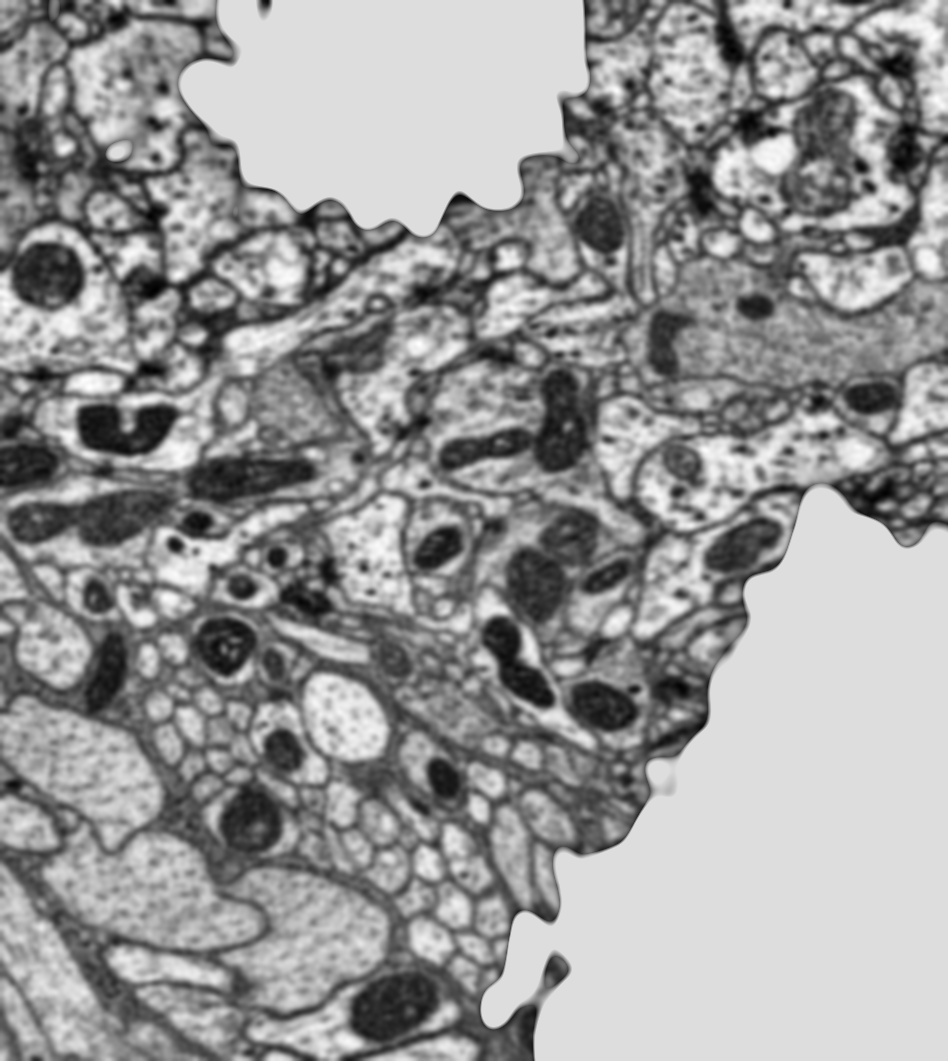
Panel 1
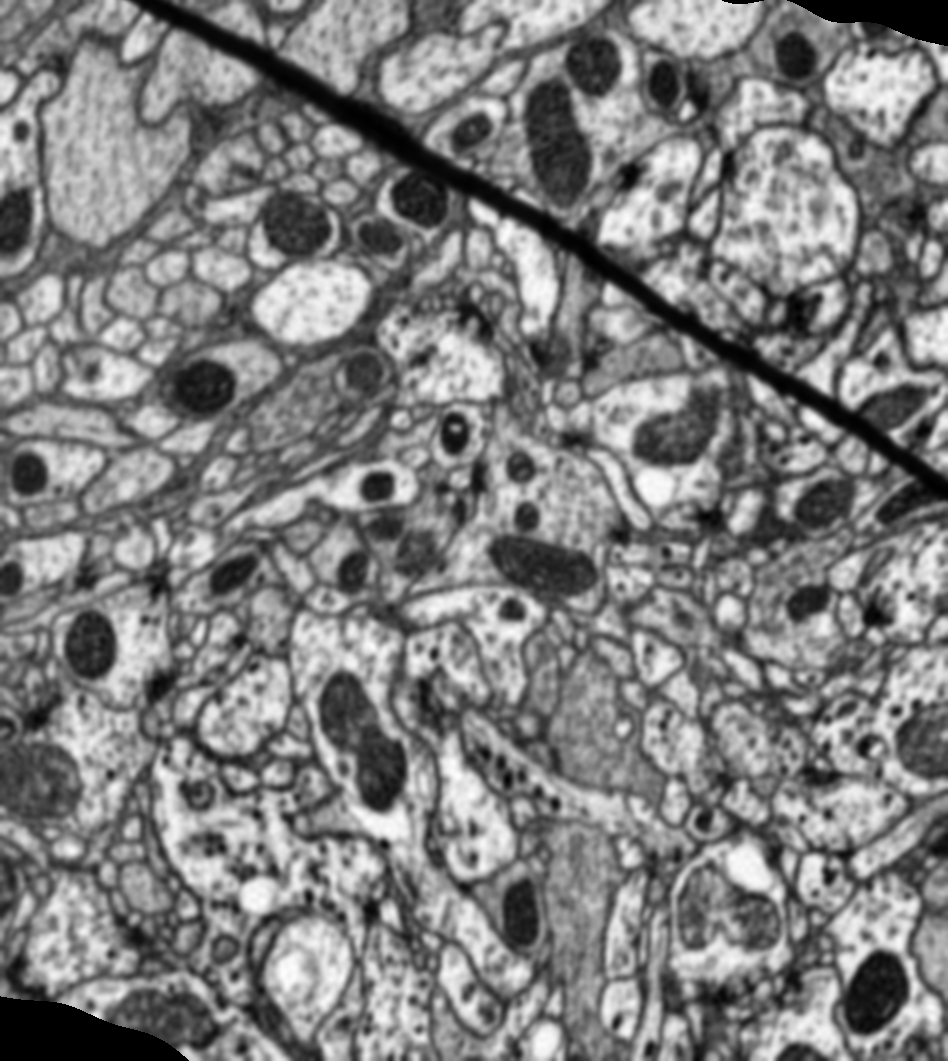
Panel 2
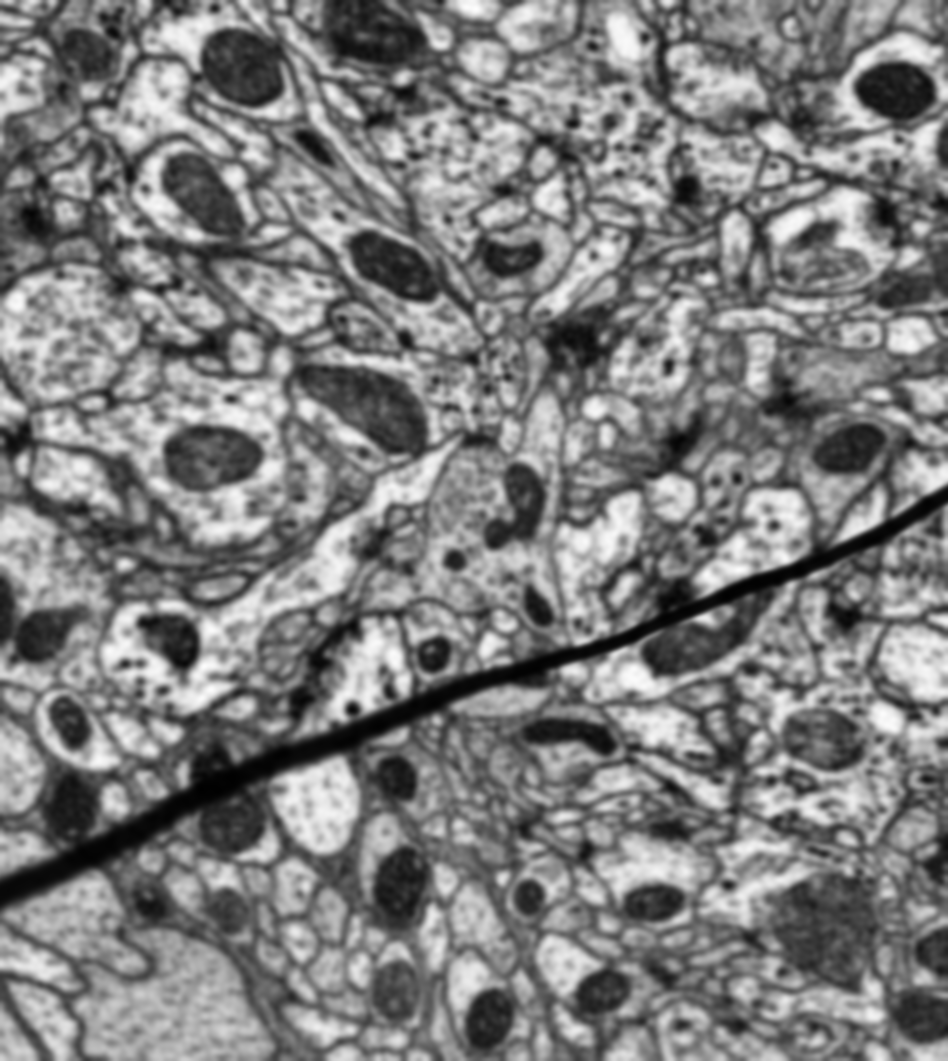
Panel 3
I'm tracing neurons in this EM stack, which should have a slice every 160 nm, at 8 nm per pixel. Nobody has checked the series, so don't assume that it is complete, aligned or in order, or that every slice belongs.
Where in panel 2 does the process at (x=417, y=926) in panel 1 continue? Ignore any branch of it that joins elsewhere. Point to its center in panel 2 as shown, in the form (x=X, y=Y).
(x=43, y=300)

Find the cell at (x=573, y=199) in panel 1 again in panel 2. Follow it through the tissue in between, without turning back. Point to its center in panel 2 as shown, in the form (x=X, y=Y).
(x=779, y=678)

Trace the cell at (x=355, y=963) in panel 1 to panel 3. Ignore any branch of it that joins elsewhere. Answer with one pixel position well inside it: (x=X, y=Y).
(x=199, y=989)

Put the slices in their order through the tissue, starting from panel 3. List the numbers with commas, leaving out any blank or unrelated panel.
3, 2, 1

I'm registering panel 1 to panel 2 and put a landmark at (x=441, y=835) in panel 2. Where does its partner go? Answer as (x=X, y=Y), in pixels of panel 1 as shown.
(x=825, y=470)

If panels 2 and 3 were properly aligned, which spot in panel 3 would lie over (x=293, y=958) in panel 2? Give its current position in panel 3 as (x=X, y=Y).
(x=930, y=686)

